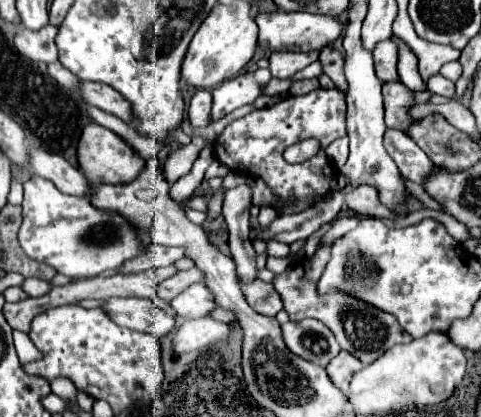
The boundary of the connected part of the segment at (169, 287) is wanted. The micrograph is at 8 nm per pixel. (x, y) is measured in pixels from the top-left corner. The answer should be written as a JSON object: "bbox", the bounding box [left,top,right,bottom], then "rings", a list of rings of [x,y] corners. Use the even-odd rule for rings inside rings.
{"bbox":[157,267,203,301],"rings":[[[195,267],[189,271],[179,271],[177,275],[165,279],[159,287],[157,287],[157,297],[171,301],[175,295],[179,295],[181,291],[185,291],[189,285],[197,283],[203,279],[203,273],[199,273]]]}

